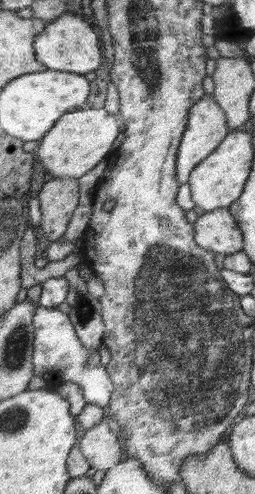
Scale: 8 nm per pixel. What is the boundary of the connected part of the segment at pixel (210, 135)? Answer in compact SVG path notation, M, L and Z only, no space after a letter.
M212 94L205 95L197 107L193 107L193 119L189 119L189 131L185 143L181 143L181 184L188 183L195 166L223 142L229 133L224 108Z

